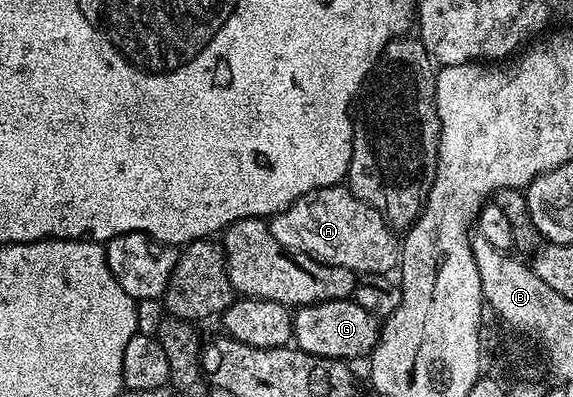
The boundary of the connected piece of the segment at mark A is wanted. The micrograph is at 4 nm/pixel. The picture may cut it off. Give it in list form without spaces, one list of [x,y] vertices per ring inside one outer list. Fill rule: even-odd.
[[[344,187],[319,188],[310,194],[302,194],[302,198],[294,201],[284,212],[278,212],[271,217],[270,227],[274,238],[278,238],[282,246],[291,248],[293,252],[304,252],[323,264],[349,268],[351,272],[357,274],[391,273],[400,262],[402,244],[397,233],[389,228],[382,214],[374,210],[367,199],[359,200],[350,189]]]

